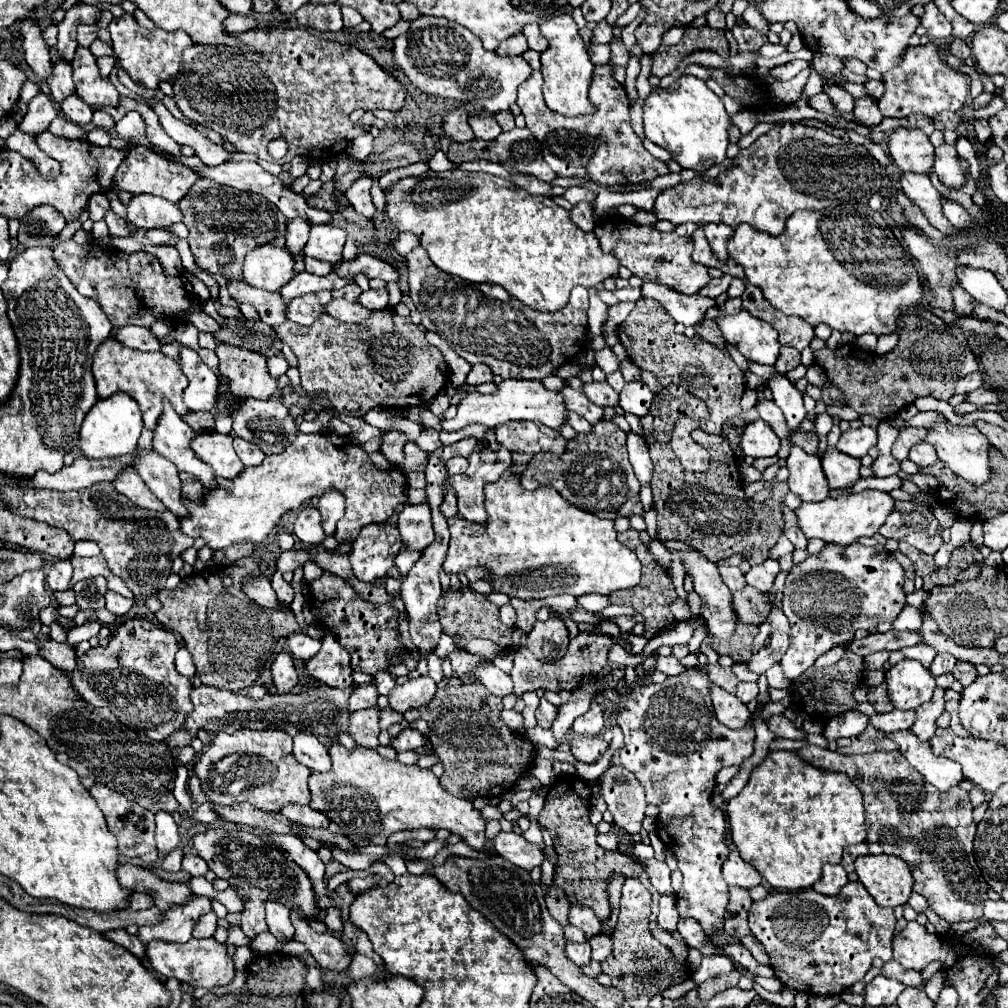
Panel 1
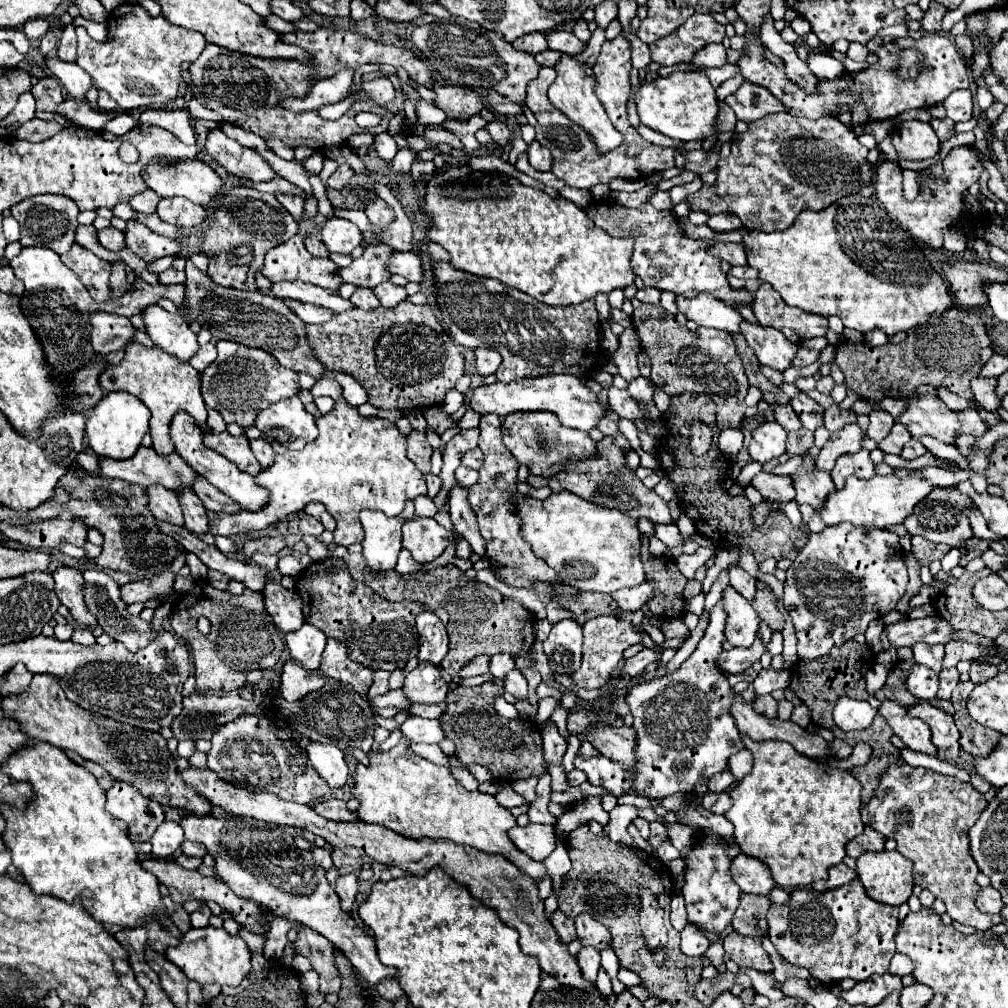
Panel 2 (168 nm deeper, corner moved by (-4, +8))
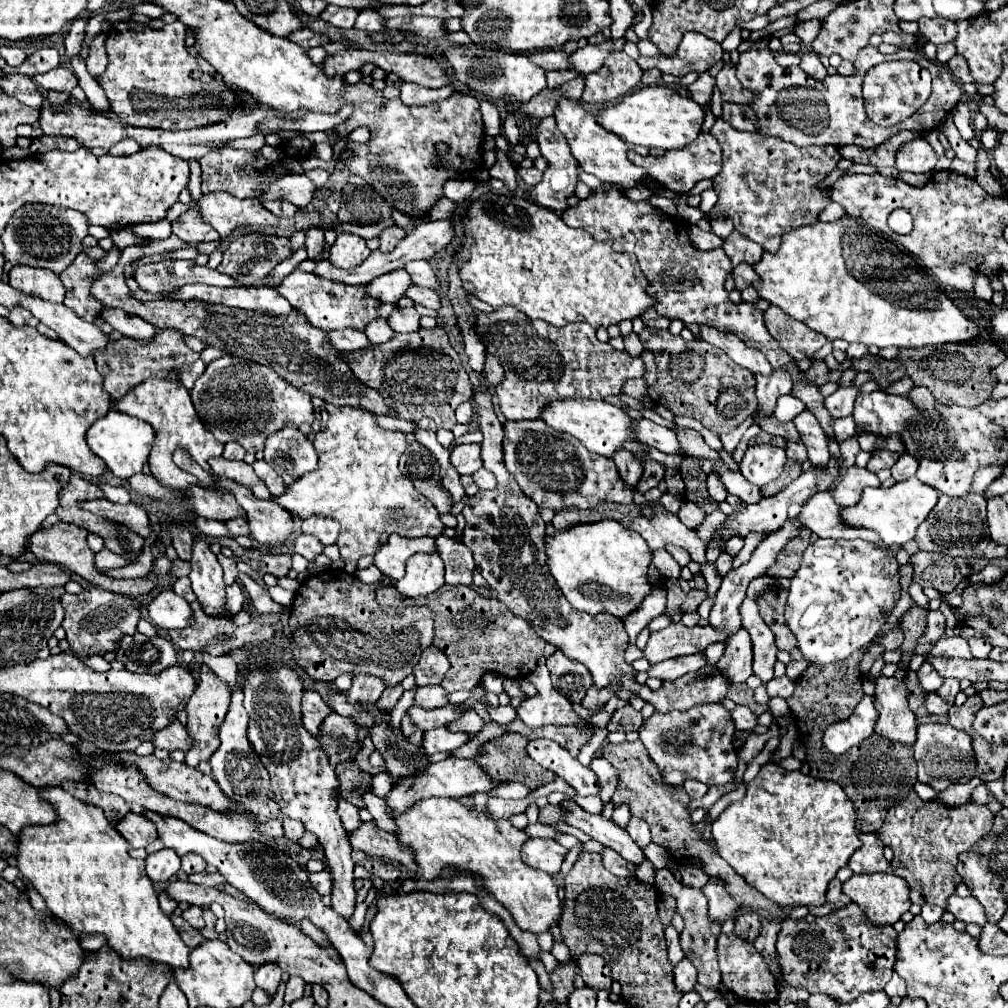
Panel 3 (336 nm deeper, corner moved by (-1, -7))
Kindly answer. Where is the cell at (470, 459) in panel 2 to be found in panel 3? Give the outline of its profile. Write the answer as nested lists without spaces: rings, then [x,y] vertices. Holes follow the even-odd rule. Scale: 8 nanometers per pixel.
[[[479,469],[479,471],[473,475],[473,479],[475,479],[475,483],[477,483],[481,489],[493,489],[493,487],[497,485],[495,475],[493,475],[491,471],[487,471],[487,469]]]

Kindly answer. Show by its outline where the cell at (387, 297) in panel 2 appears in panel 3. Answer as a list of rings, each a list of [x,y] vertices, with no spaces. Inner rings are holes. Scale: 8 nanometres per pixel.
[[[399,307],[387,317],[387,321],[395,333],[413,333],[421,329],[421,315],[413,307]]]

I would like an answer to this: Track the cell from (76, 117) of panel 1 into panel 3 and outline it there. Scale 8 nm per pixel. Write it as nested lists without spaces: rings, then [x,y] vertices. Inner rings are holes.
[[[55,67],[53,71],[43,73],[43,75],[35,75],[33,79],[47,91],[71,93],[71,89],[77,85],[77,77],[73,75],[73,71],[69,67]]]

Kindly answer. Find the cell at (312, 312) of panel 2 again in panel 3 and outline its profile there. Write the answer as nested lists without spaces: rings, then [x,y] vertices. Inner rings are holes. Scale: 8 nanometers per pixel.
[[[329,331],[327,333],[331,343],[339,349],[339,351],[363,351],[369,349],[369,339],[365,337],[365,333],[361,331]]]

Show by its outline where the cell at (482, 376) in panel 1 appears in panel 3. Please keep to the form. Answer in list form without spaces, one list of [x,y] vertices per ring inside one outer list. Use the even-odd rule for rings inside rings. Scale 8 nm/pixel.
[[[487,355],[487,363],[485,363],[485,381],[495,387],[497,383],[501,383],[501,379],[503,379],[503,367],[501,367],[499,359],[493,357],[493,355]]]

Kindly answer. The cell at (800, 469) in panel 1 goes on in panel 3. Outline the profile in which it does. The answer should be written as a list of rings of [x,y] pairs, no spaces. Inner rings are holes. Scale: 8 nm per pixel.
[[[819,491],[815,493],[801,509],[801,521],[817,533],[819,537],[829,537],[829,539],[865,539],[869,543],[875,543],[881,549],[887,549],[881,537],[875,531],[869,529],[857,529],[847,525],[841,519],[843,507],[833,501],[833,495],[829,491]]]

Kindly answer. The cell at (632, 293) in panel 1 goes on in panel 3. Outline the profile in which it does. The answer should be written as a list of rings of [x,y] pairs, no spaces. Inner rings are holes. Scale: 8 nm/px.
[[[655,309],[645,311],[645,313],[641,315],[641,319],[643,319],[643,323],[645,323],[647,327],[655,327],[655,329],[669,329],[669,325],[671,325],[671,319],[665,319],[665,317],[659,315]]]

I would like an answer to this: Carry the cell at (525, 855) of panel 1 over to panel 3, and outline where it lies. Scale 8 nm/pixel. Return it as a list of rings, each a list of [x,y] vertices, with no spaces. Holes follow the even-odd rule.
[[[529,839],[521,849],[521,853],[523,853],[523,861],[529,867],[541,869],[551,875],[561,871],[561,863],[565,861],[569,849],[565,849],[553,839]]]

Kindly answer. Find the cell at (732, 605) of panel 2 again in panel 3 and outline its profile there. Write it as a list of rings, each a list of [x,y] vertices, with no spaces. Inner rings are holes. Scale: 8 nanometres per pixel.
[[[739,629],[737,635],[731,635],[727,639],[727,649],[723,657],[715,663],[715,667],[721,675],[727,677],[729,683],[743,683],[753,675],[751,661],[753,649],[749,643],[749,633],[745,629]]]

